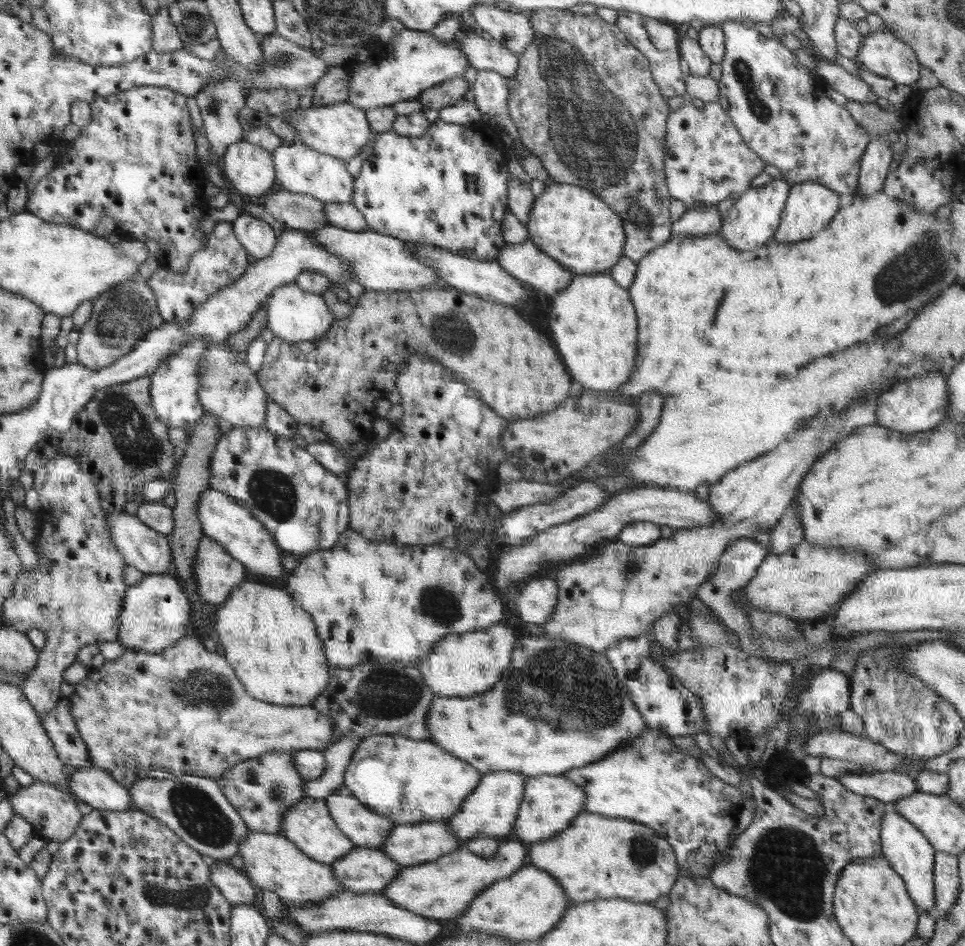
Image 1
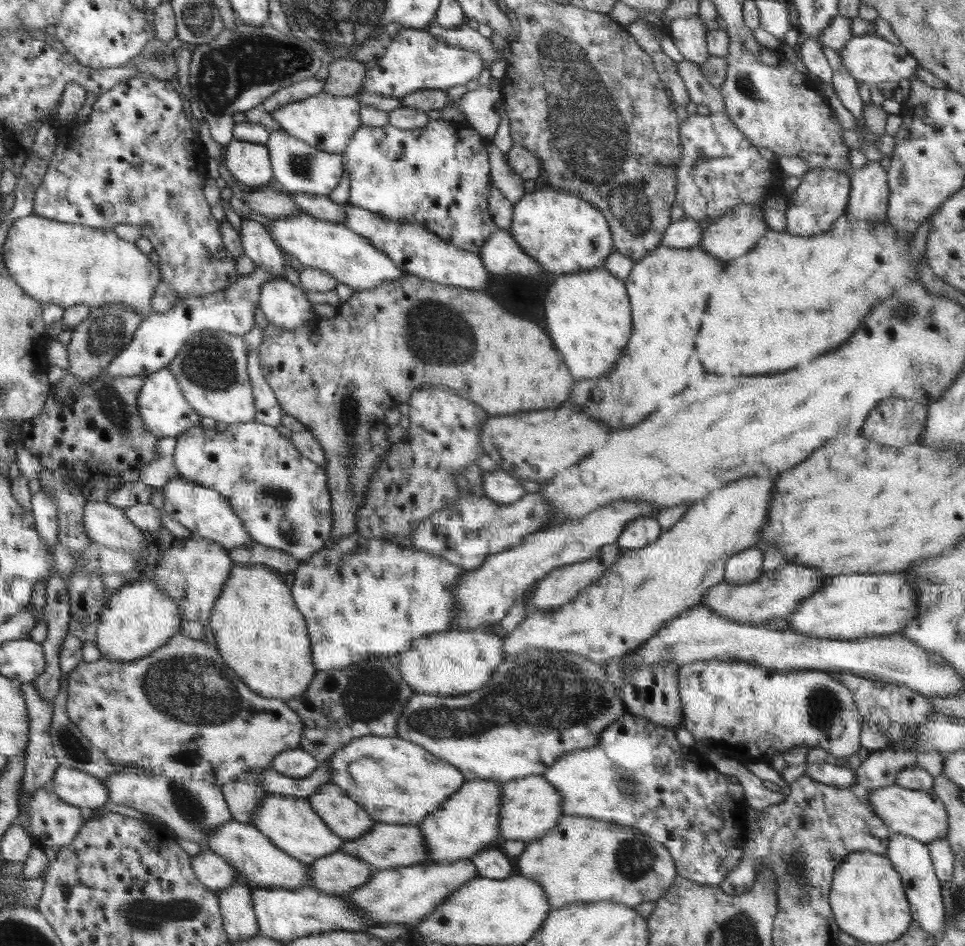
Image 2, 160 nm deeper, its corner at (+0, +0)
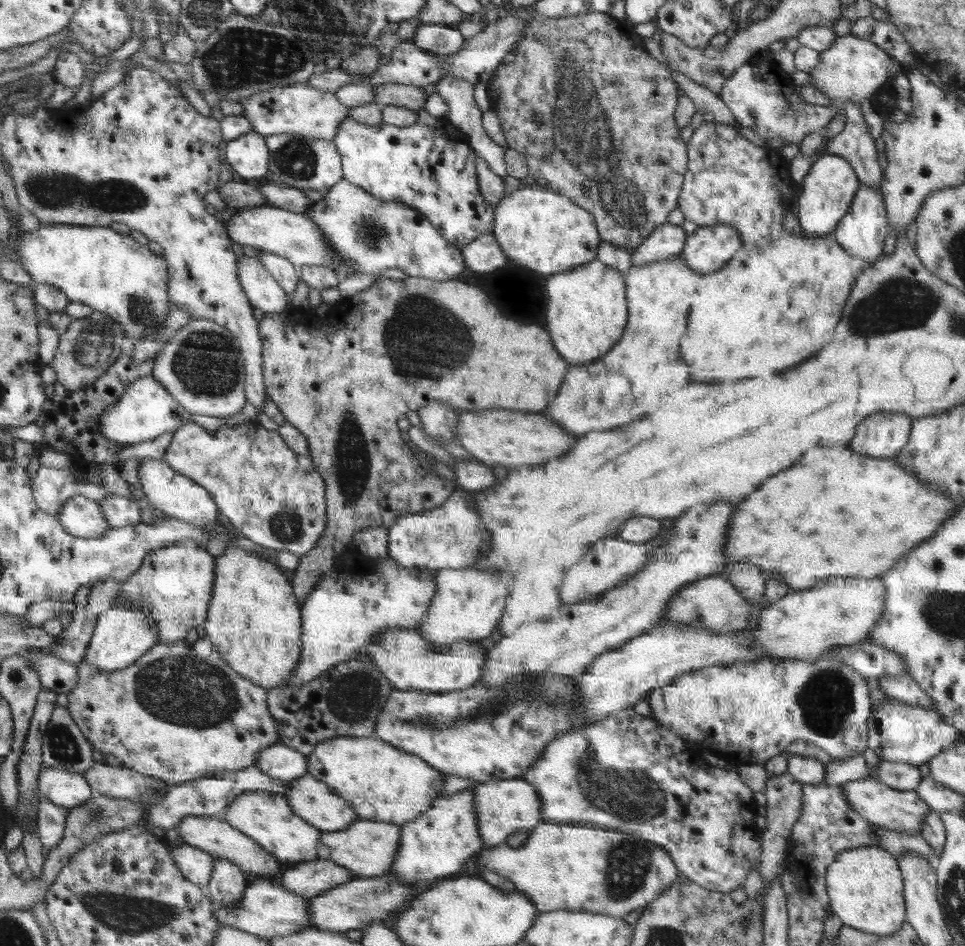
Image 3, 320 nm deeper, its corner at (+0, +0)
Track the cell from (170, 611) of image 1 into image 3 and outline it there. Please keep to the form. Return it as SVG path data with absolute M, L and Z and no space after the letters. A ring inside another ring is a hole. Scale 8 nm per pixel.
M123 590L117 592L113 607L103 612L97 620L96 628L88 643L83 662L88 662L101 670L120 670L126 669L133 662L136 662L157 644L160 636L160 627L153 622L150 614L145 614L133 606L133 599L125 598L121 594Z

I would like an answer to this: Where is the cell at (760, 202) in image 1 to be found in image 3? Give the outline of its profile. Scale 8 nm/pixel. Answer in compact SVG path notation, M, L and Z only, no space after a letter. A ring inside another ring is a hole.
M734 226L700 227L688 236L679 256L698 274L710 274L724 268L743 245L743 236Z

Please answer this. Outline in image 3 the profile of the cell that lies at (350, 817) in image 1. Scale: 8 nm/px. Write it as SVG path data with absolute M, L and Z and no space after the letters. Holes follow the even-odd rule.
M309 772L287 781L287 784L289 787L284 795L289 799L292 809L322 832L336 833L360 819L356 809L346 799Z

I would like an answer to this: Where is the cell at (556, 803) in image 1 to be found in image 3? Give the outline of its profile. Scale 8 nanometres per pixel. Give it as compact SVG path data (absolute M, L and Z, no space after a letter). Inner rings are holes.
M513 778L501 781L486 781L476 784L476 811L478 825L484 844L488 847L504 844L510 836L521 830L530 832L542 824L542 798L540 791L533 783L524 778Z

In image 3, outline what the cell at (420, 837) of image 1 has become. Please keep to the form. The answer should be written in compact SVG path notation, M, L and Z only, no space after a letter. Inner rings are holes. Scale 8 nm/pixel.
M359 819L346 829L333 833L322 832L318 857L333 860L340 866L348 867L356 877L374 877L388 873L396 856L400 852L402 841L402 826L394 823L376 821L374 819Z

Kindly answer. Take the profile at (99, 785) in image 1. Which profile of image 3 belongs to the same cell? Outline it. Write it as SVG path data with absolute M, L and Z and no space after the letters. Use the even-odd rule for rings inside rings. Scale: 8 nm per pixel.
M45 767L37 779L39 794L58 806L82 805L94 795L92 786L82 773Z

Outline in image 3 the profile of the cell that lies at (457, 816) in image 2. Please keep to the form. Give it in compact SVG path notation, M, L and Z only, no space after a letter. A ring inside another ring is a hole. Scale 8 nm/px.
M471 786L452 796L438 797L432 808L402 826L400 852L388 873L397 874L397 878L406 882L424 880L430 884L436 878L461 874L464 860L476 855L482 848L485 844L478 825L476 787Z

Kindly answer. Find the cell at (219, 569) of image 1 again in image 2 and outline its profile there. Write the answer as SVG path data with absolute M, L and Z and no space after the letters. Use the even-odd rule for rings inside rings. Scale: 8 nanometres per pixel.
M198 536L178 538L161 552L157 566L154 566L152 583L175 599L183 620L208 624L217 598L221 596L221 590L229 581L233 570L233 559L221 543Z

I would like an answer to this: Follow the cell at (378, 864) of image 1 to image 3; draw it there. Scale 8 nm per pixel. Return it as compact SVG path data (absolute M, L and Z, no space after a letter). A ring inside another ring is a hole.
M318 857L313 861L290 866L275 881L286 890L293 891L294 894L312 898L338 885L344 885L354 878L348 867L340 866L333 860Z

